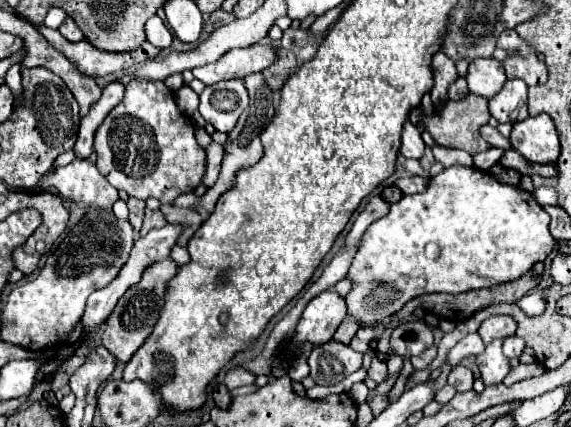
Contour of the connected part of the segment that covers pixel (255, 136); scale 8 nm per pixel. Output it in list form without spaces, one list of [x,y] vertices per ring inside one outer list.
[[[261,72],[257,74],[249,74],[245,76],[245,86],[247,86],[247,92],[249,92],[249,106],[247,110],[243,110],[235,130],[229,134],[227,142],[225,142],[225,158],[223,158],[223,170],[221,170],[221,176],[219,180],[215,182],[215,186],[211,186],[199,200],[197,204],[197,212],[201,214],[209,214],[213,208],[215,208],[215,202],[219,200],[219,196],[223,192],[227,192],[227,188],[233,186],[233,178],[235,178],[235,172],[239,168],[247,168],[247,166],[253,166],[259,158],[261,158],[261,140],[259,140],[259,134],[271,124],[273,116],[275,116],[275,108],[273,108],[273,92],[271,88],[267,86],[265,82],[265,76]]]

